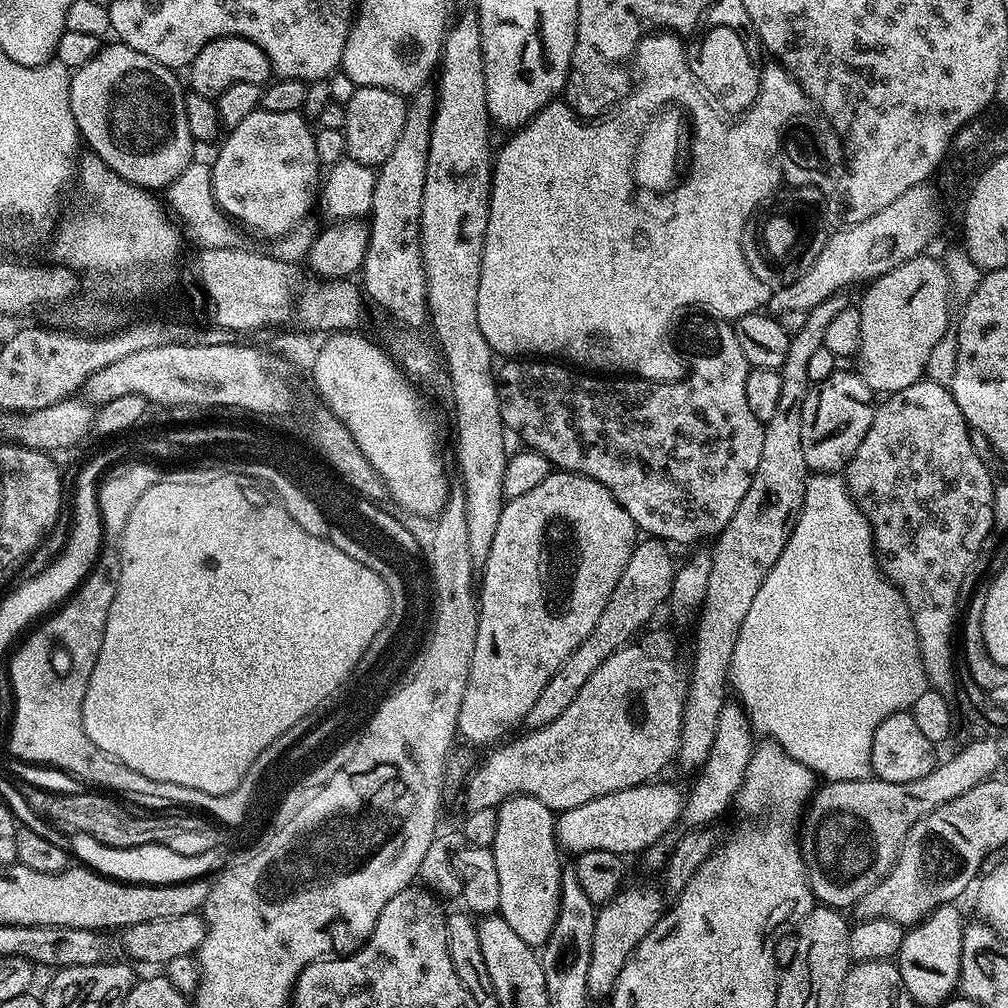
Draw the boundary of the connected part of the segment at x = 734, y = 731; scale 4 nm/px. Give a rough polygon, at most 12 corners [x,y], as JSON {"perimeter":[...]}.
{"perimeter":[[727,703],[681,825],[707,827],[733,805],[756,746]]}

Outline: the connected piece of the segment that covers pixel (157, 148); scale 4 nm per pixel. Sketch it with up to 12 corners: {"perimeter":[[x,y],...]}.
{"perimeter":[[119,42],[71,73],[91,155],[164,190],[193,163],[185,89]]}

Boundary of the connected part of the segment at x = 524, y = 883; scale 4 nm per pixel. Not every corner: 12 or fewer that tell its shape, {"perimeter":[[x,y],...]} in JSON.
{"perimeter":[[499,804],[499,915],[543,946],[560,909],[554,813]]}

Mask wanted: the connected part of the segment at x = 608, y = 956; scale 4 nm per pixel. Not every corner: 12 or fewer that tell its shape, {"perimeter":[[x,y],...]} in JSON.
{"perimeter":[[657,885],[599,905],[589,997],[611,997],[638,942],[666,911]]}

